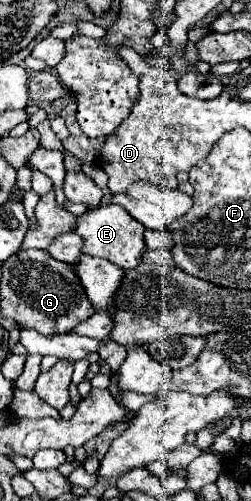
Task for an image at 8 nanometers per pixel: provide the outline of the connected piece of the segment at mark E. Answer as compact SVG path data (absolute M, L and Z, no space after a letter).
M103 204L91 212L77 216L77 224L73 232L83 238L83 248L81 248L83 254L105 258L123 270L135 268L139 264L139 258L145 252L143 224L135 222L135 218L131 218L121 206L115 206L115 204Z

